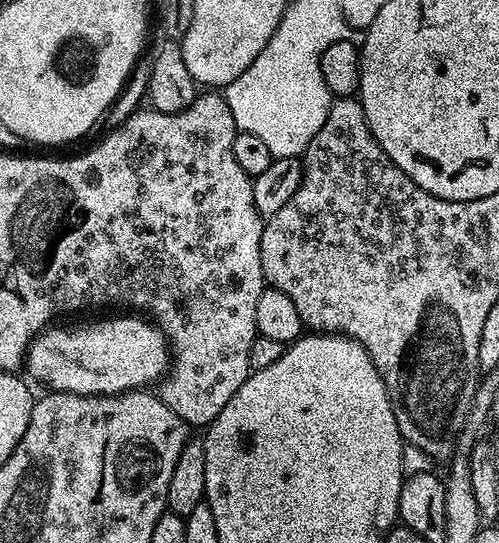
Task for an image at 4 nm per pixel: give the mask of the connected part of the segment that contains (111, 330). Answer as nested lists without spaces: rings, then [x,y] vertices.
[[[132,313],[113,315],[116,315],[113,319],[100,319],[81,327],[52,325],[41,331],[28,346],[26,371],[38,382],[45,383],[49,392],[65,391],[75,395],[123,395],[127,391],[147,388],[147,383],[163,380],[170,367],[170,344],[163,331],[150,321],[143,323],[140,320],[143,318]]]

